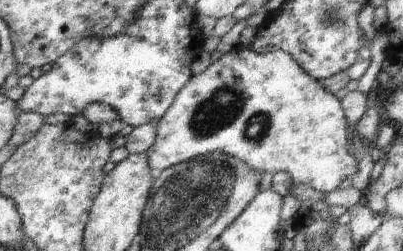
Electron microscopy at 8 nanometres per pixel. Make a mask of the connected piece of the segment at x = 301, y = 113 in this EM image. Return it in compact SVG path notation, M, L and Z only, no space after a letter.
M241 44L230 53L224 54L221 58L216 59L216 62L208 67L203 73L199 75L194 75L192 81L188 83L187 87L184 87L184 90L180 91L179 95L175 97L175 103L167 111L167 115L164 115L164 118L157 124L157 137L152 145L151 149L148 149L148 152L145 154L148 157L149 163L151 164L152 171L159 171L160 173L164 172L167 168L175 167L180 165L180 163L185 163L192 159L198 159L202 155L208 155L210 153L228 153L232 157L238 157L240 161L244 161L250 169L258 171L260 177L263 178L266 173L274 175L278 172L285 172L288 174L293 184L296 185L310 185L312 189L320 191L325 195L336 191L343 186L345 186L349 179L352 178L352 175L358 171L359 160L354 157L356 149L348 137L348 121L346 121L346 111L342 109L342 103L340 99L326 91L319 81L316 81L312 75L308 75L292 55L288 55L286 51L274 51L266 54L259 54L256 51L251 50L250 48L245 49Z

